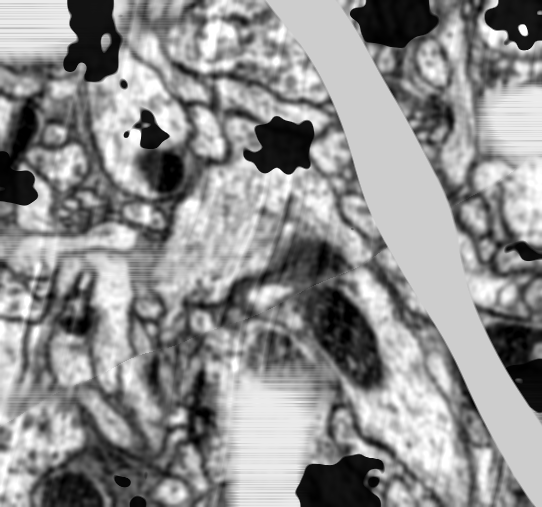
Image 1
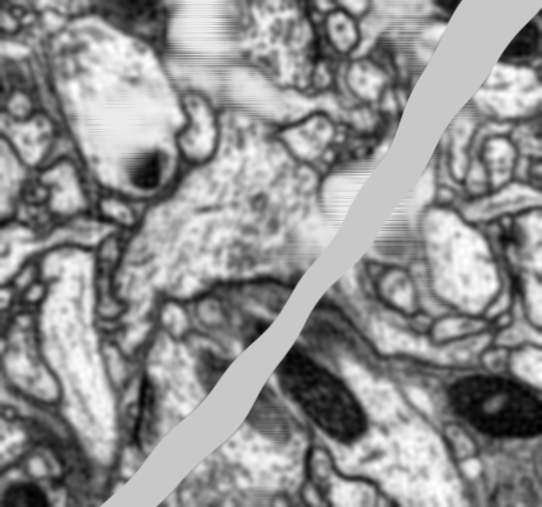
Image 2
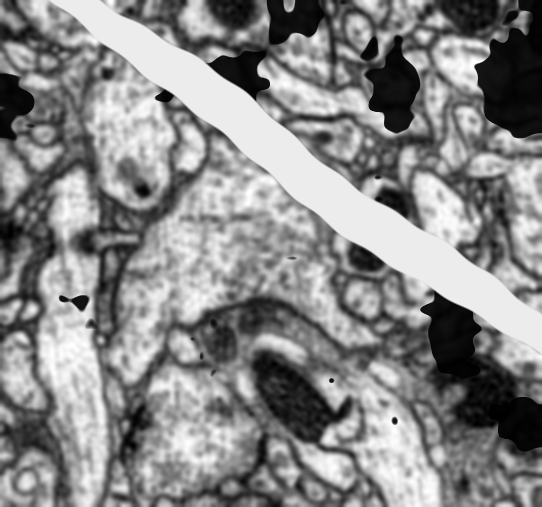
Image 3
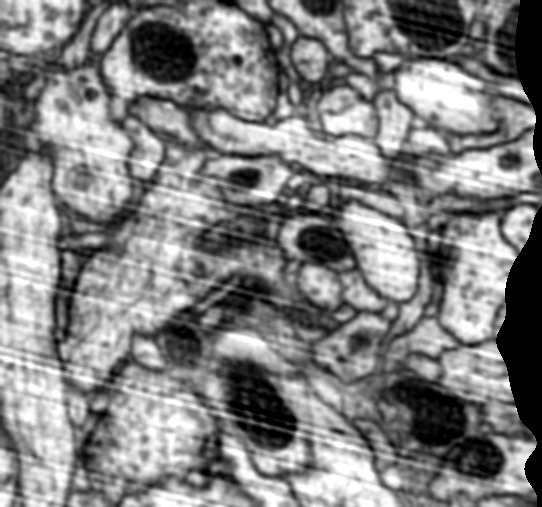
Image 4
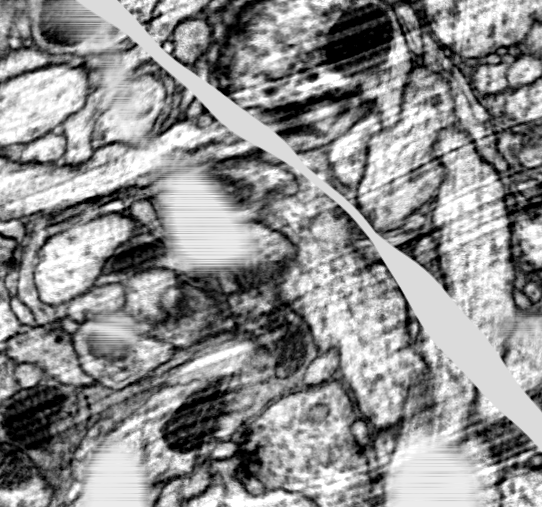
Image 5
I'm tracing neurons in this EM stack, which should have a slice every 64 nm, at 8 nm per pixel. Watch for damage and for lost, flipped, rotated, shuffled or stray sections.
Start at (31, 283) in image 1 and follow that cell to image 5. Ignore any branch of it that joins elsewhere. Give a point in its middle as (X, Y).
(533, 291)

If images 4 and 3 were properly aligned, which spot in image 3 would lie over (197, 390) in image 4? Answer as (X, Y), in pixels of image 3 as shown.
(234, 391)

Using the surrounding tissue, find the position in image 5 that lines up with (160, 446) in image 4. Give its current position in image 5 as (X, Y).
(294, 466)

